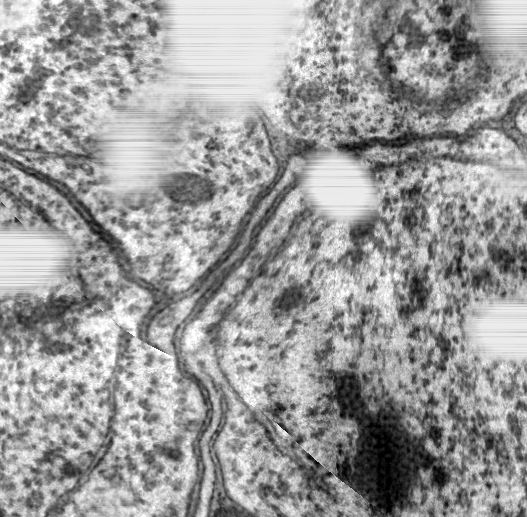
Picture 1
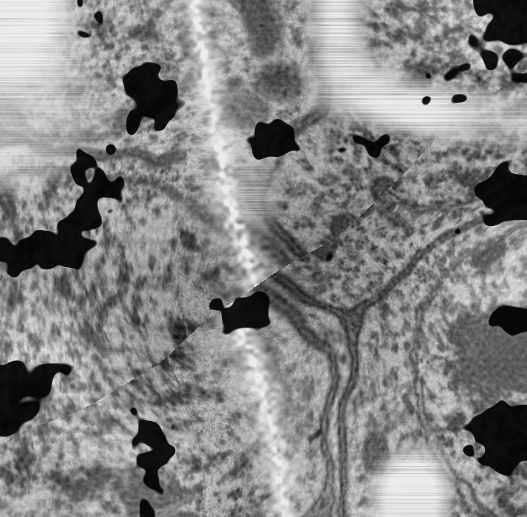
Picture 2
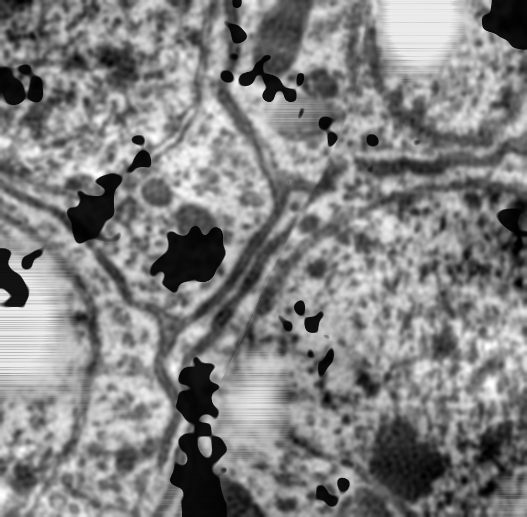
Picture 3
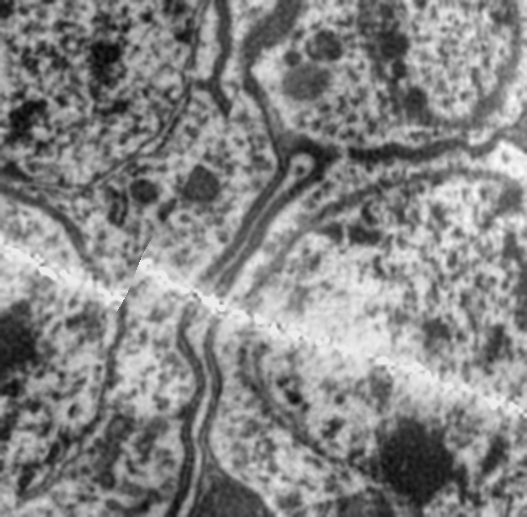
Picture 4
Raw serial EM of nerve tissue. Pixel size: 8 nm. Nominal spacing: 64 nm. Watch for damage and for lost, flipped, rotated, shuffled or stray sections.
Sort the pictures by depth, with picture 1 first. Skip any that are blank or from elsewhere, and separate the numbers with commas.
1, 4, 3, 2

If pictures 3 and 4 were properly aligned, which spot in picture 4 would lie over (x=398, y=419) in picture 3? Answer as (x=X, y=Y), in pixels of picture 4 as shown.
(x=409, y=418)

